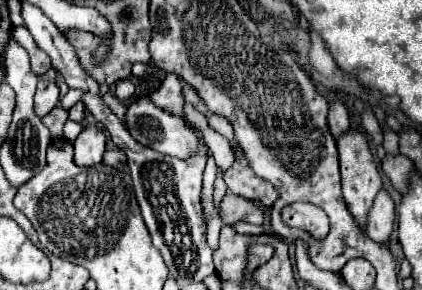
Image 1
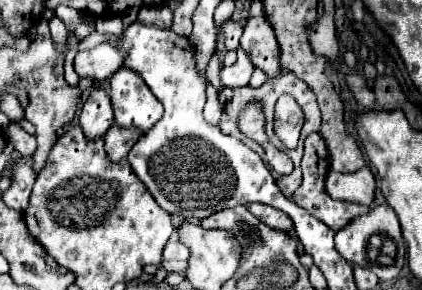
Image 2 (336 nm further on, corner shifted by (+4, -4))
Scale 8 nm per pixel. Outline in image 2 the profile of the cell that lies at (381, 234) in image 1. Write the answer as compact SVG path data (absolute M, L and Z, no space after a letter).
M363 167L355 173L329 171L325 179L325 189L333 199L371 205L375 195L375 177L369 167Z

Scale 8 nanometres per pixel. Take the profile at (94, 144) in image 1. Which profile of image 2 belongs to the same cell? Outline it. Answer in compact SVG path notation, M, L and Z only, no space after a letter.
M97 87L89 93L79 115L79 125L83 127L83 133L89 139L103 137L107 129L113 125L113 109L105 89Z

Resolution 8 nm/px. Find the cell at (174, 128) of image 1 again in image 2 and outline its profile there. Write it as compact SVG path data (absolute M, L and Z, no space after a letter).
M121 67L111 77L109 97L115 111L115 123L121 127L139 127L149 131L163 115L159 99L151 93L137 71Z

